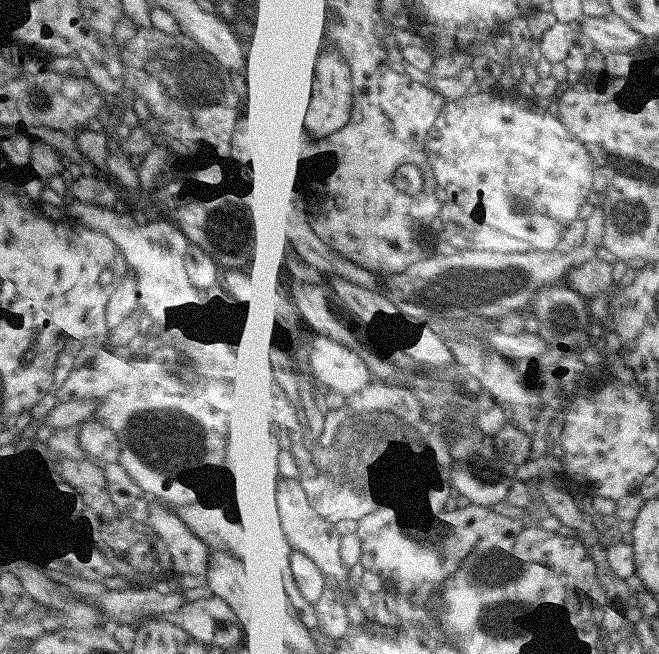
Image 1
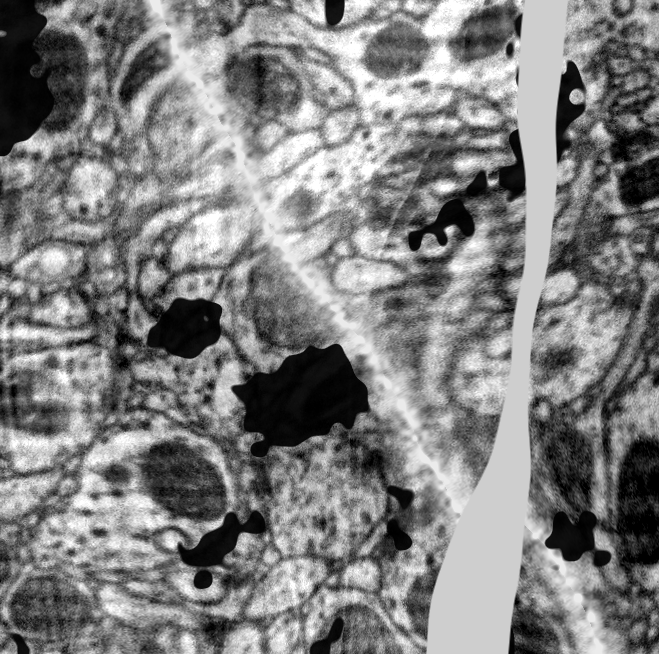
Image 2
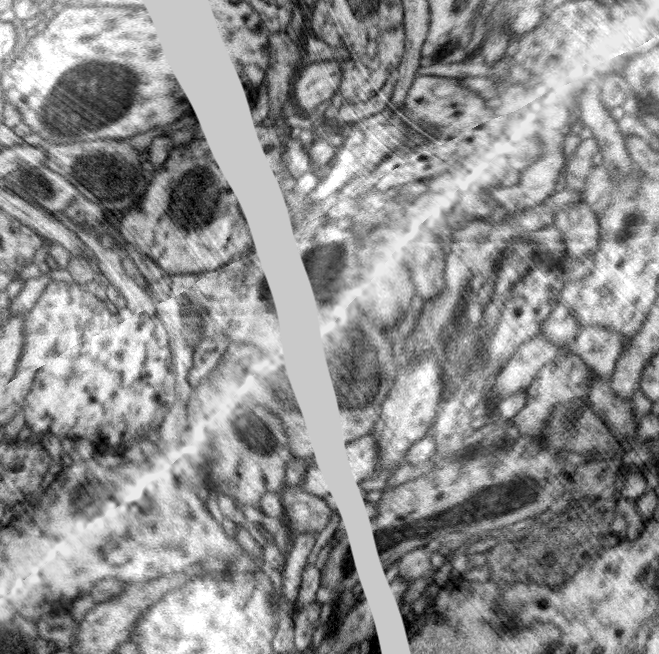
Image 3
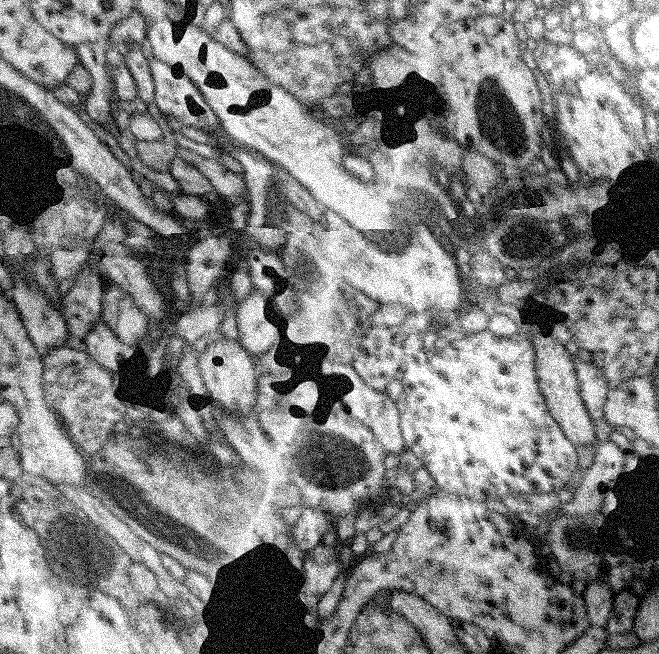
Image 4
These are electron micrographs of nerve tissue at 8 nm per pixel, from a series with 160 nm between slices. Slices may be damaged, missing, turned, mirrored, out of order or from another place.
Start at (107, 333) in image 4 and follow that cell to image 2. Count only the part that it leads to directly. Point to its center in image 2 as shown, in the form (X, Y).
(294, 147)

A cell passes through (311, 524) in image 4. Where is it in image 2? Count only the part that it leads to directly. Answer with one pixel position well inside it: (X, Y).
(151, 278)

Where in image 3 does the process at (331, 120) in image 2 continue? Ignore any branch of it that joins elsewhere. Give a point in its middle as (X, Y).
(563, 325)

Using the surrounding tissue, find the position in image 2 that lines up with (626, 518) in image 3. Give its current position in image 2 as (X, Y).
(175, 1)

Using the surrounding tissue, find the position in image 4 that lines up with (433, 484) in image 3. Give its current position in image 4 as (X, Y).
(196, 494)

